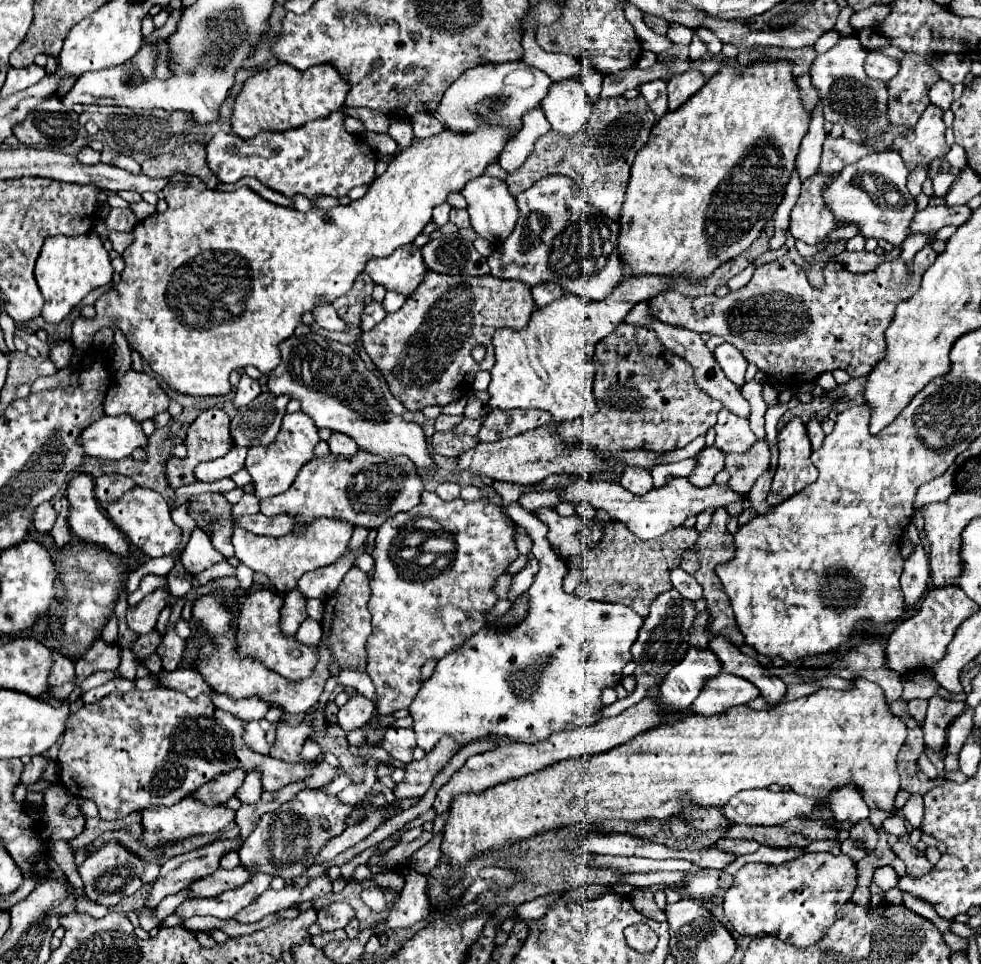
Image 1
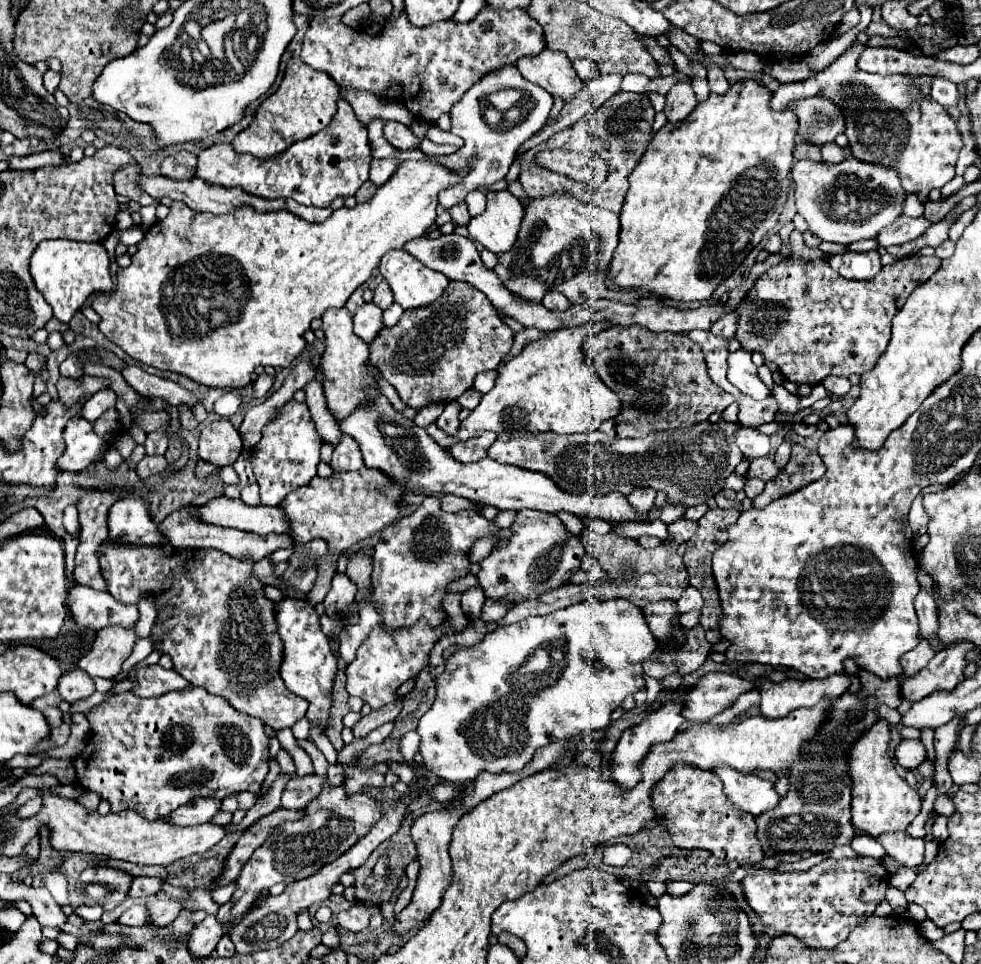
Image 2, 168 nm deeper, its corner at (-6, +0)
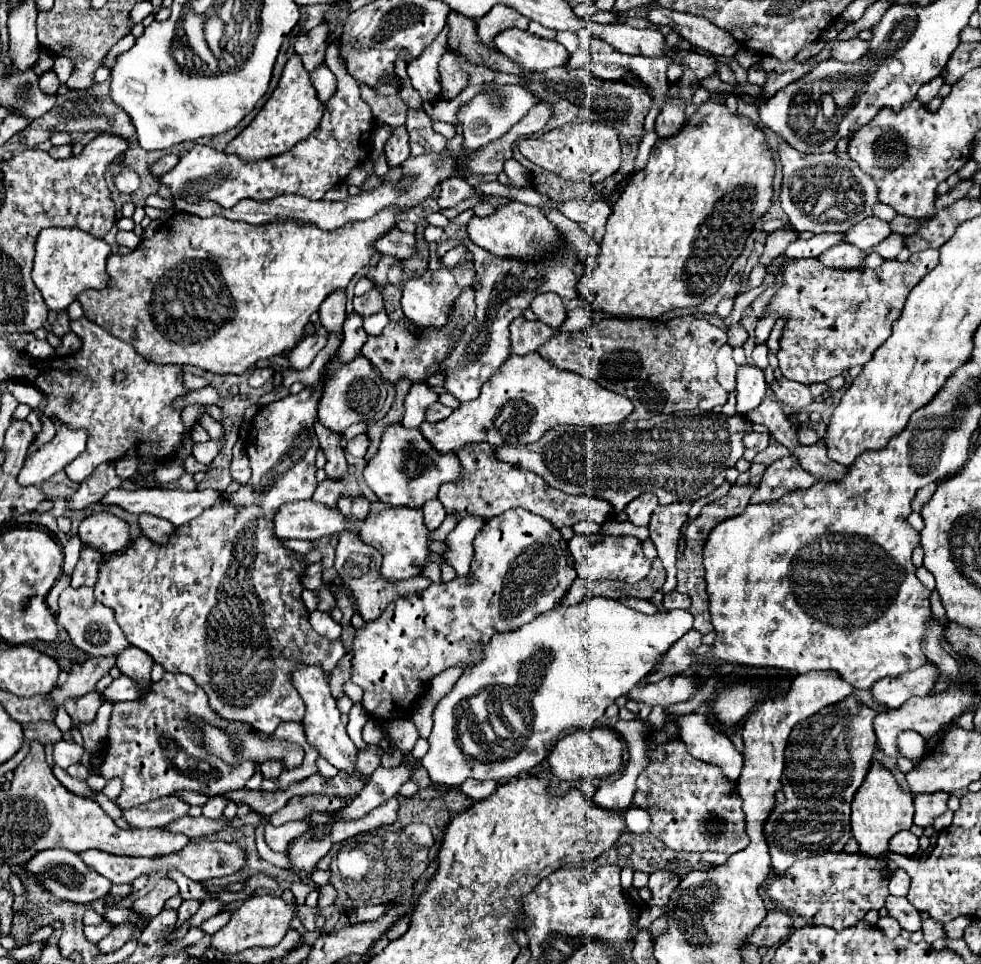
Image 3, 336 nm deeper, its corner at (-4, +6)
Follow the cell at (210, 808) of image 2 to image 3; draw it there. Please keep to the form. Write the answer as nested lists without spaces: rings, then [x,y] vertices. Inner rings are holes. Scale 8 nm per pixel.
[[[169,796],[169,798],[157,798],[133,810],[121,810],[121,814],[127,820],[127,824],[133,828],[161,828],[185,816],[187,810],[189,810],[189,804],[181,802],[175,796]]]

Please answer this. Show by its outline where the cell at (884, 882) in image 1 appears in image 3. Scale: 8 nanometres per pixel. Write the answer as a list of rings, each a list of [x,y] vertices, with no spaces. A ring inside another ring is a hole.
[[[887,896],[887,914],[895,918],[903,930],[907,932],[917,932],[921,930],[921,916],[913,908],[913,904],[907,898],[897,898],[897,896]]]

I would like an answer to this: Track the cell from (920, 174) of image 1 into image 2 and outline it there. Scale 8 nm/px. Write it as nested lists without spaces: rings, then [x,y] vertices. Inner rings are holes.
[[[907,196],[903,214],[905,214],[905,216],[911,216],[911,218],[917,218],[917,216],[923,214],[923,202],[919,200],[919,196]]]

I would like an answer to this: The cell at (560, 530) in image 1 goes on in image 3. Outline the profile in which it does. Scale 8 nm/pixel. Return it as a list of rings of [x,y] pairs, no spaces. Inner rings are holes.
[[[513,508],[491,520],[485,520],[483,528],[475,536],[473,546],[475,556],[467,578],[431,584],[421,594],[397,598],[397,602],[391,602],[377,620],[367,622],[365,628],[357,630],[353,682],[363,690],[361,704],[373,718],[391,722],[395,718],[409,716],[407,710],[421,696],[423,686],[429,680],[449,666],[459,666],[463,670],[469,668],[473,662],[481,660],[481,650],[493,634],[517,630],[539,614],[557,608],[577,576],[573,558],[567,552],[567,542],[563,542],[559,530],[553,528],[545,518],[523,508]]]

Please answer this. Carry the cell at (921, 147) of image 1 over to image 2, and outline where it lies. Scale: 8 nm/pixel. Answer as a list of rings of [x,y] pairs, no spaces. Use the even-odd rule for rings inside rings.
[[[853,42],[839,58],[835,58],[831,62],[829,68],[825,68],[823,72],[819,72],[811,80],[805,80],[803,84],[781,84],[781,88],[777,92],[773,92],[771,108],[773,110],[787,110],[791,104],[805,100],[805,98],[811,98],[811,96],[817,96],[817,94],[831,100],[841,110],[841,114],[845,118],[845,136],[849,138],[849,148],[851,148],[853,156],[859,160],[897,168],[905,192],[907,194],[913,192],[923,202],[927,202],[927,196],[933,188],[941,188],[943,184],[947,184],[955,176],[955,162],[957,162],[959,150],[963,146],[957,124],[953,122],[949,112],[943,110],[939,104],[935,104],[931,98],[917,100],[911,96],[911,92],[907,94],[907,76],[899,76],[899,80],[895,80],[891,76],[881,78],[881,76],[863,72],[857,66],[857,60],[859,60],[859,52],[863,52],[865,46],[867,44]]]

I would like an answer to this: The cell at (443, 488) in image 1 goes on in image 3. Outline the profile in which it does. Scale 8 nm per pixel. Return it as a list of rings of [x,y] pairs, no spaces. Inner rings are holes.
[[[437,498],[423,506],[423,514],[425,514],[425,526],[429,530],[437,530],[441,526],[441,522],[445,520],[445,508]]]

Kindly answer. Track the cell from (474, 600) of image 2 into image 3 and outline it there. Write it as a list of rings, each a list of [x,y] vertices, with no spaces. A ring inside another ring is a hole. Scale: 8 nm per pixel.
[[[467,516],[457,522],[457,526],[449,532],[445,538],[447,550],[441,554],[441,558],[455,568],[457,576],[467,576],[469,574],[469,564],[473,558],[473,538],[483,526],[483,518],[477,516]]]

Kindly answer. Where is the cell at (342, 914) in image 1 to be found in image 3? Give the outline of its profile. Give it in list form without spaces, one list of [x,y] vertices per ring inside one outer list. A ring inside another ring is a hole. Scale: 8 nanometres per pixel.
[[[377,904],[377,906],[361,906],[361,908],[355,910],[355,914],[357,914],[357,920],[359,922],[375,922],[377,918],[385,916],[385,910],[387,910],[387,906],[383,906],[383,904]]]

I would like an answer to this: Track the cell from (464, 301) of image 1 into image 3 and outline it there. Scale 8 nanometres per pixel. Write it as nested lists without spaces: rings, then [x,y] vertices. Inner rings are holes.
[[[465,288],[463,292],[461,292],[461,296],[455,300],[455,306],[453,306],[453,310],[451,310],[451,320],[449,320],[449,324],[445,326],[445,328],[441,328],[441,330],[435,330],[435,328],[427,328],[427,330],[423,330],[423,334],[421,334],[421,338],[415,338],[413,334],[411,334],[411,322],[399,322],[399,324],[387,324],[385,326],[385,330],[383,330],[383,334],[379,334],[379,336],[369,336],[367,340],[365,340],[365,344],[363,344],[363,348],[361,348],[361,356],[365,356],[369,362],[371,362],[371,366],[375,366],[379,372],[381,372],[381,376],[387,380],[387,382],[391,382],[391,384],[395,384],[399,378],[409,378],[411,382],[423,382],[423,380],[427,380],[429,376],[433,376],[435,372],[437,372],[437,364],[443,360],[443,358],[447,358],[447,354],[449,352],[453,352],[453,348],[455,348],[455,344],[457,344],[457,340],[461,338],[461,334],[463,334],[463,328],[473,320],[473,312],[475,312],[475,300],[473,300],[473,290],[471,288]],[[457,324],[461,324],[461,330],[459,330],[459,336],[451,342],[449,340],[449,334],[455,330],[455,326]]]

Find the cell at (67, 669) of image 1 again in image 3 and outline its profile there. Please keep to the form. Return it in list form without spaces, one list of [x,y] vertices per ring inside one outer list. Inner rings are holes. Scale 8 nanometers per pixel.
[[[89,692],[81,698],[73,698],[65,702],[65,710],[71,716],[73,728],[79,730],[81,724],[91,724],[97,716],[97,708],[101,706],[101,696],[99,692]]]

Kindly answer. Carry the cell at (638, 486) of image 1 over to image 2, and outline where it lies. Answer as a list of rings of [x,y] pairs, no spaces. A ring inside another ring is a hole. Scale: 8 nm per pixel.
[[[635,488],[635,492],[631,492],[627,500],[631,502],[631,506],[635,506],[639,516],[647,516],[647,512],[653,508],[655,494],[657,492],[653,488]]]

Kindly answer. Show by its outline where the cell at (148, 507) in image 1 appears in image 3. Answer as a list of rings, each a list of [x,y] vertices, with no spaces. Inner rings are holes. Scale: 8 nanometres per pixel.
[[[91,514],[79,524],[79,538],[83,546],[95,548],[101,554],[121,552],[129,544],[129,526],[111,514]]]

